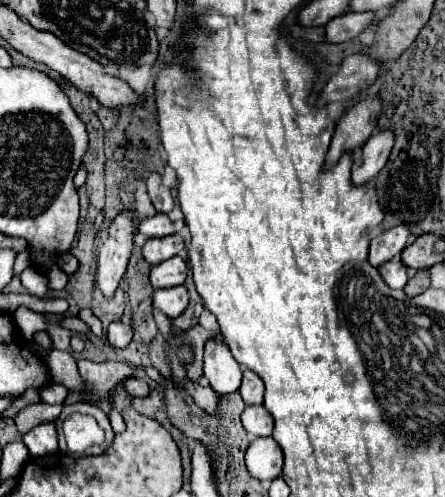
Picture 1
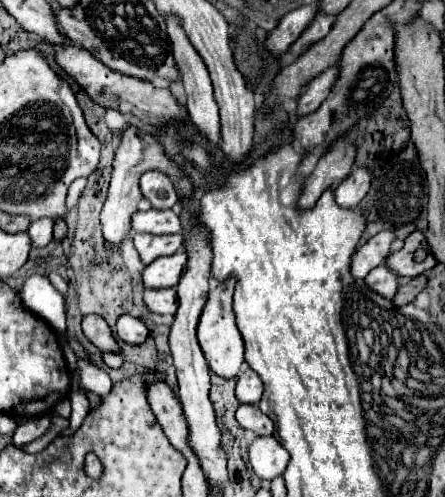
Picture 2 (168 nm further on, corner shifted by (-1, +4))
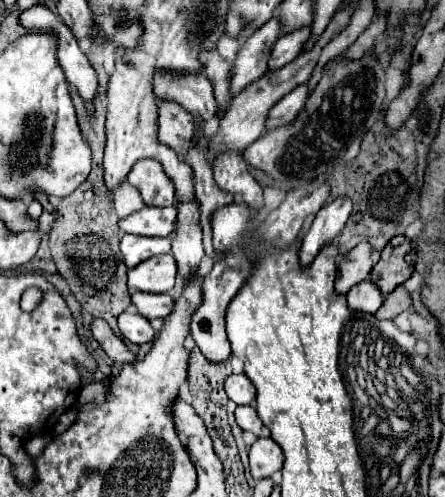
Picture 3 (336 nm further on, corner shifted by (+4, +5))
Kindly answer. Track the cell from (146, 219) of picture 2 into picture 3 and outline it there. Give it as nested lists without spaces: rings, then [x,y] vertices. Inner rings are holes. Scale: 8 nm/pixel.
[[[144,207],[118,221],[124,233],[144,237],[168,237],[174,231],[176,207]]]

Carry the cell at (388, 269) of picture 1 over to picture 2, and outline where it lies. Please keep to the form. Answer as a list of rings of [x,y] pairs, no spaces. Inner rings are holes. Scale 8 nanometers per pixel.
[[[379,266],[369,272],[369,276],[365,278],[365,286],[377,292],[379,296],[391,300],[397,292],[397,280],[399,278],[391,270],[385,270],[385,266]]]

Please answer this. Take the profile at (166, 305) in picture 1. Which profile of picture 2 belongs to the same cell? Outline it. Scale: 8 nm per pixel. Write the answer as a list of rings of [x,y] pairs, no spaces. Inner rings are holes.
[[[145,290],[143,302],[155,314],[175,314],[177,310],[175,290]]]

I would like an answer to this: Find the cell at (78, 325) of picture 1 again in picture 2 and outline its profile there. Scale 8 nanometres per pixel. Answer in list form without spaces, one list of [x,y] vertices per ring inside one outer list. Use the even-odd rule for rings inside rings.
[[[85,316],[83,318],[83,334],[93,342],[101,352],[115,352],[121,354],[117,340],[111,334],[111,328],[101,316]]]

